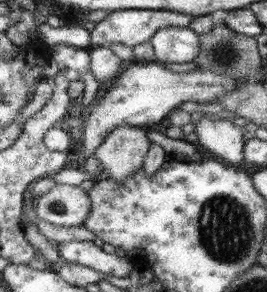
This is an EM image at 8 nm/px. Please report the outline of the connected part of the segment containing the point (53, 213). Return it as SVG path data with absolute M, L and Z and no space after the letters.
M55 184L45 195L36 197L37 219L59 227L79 227L93 209L89 194L79 186Z

